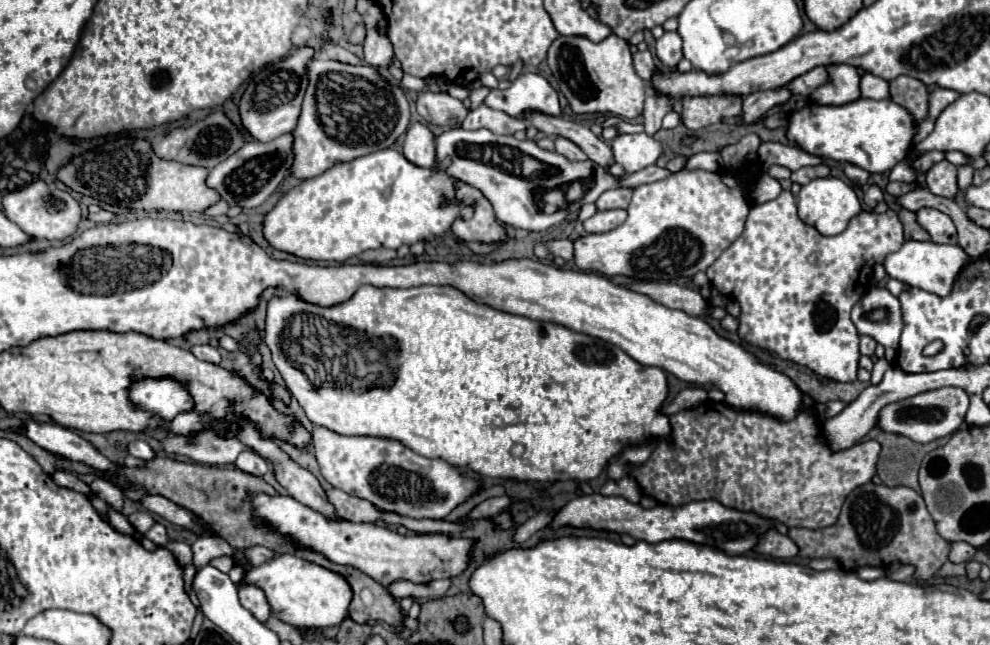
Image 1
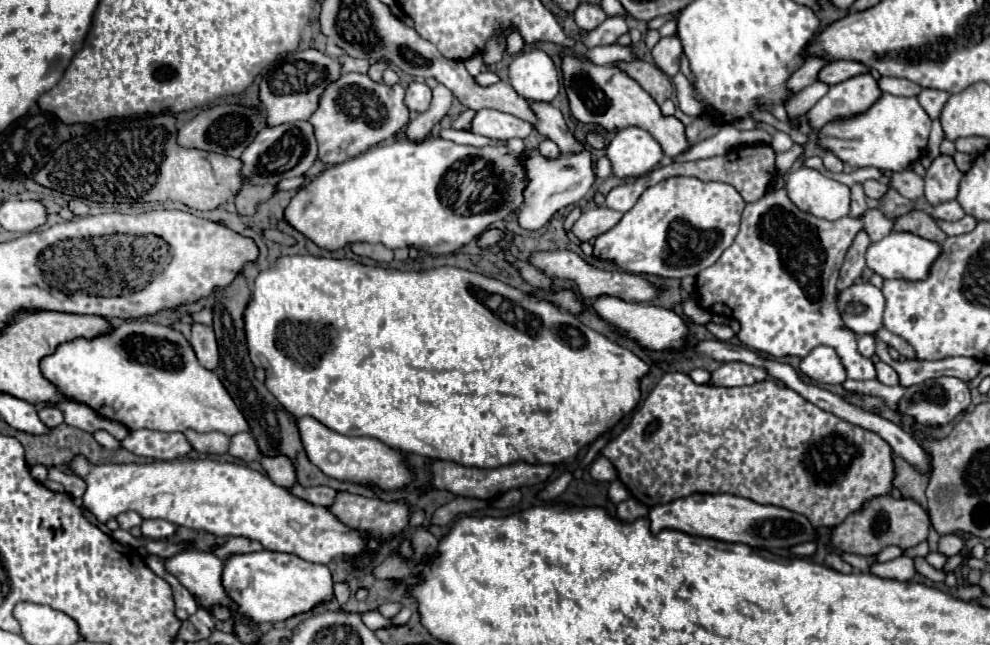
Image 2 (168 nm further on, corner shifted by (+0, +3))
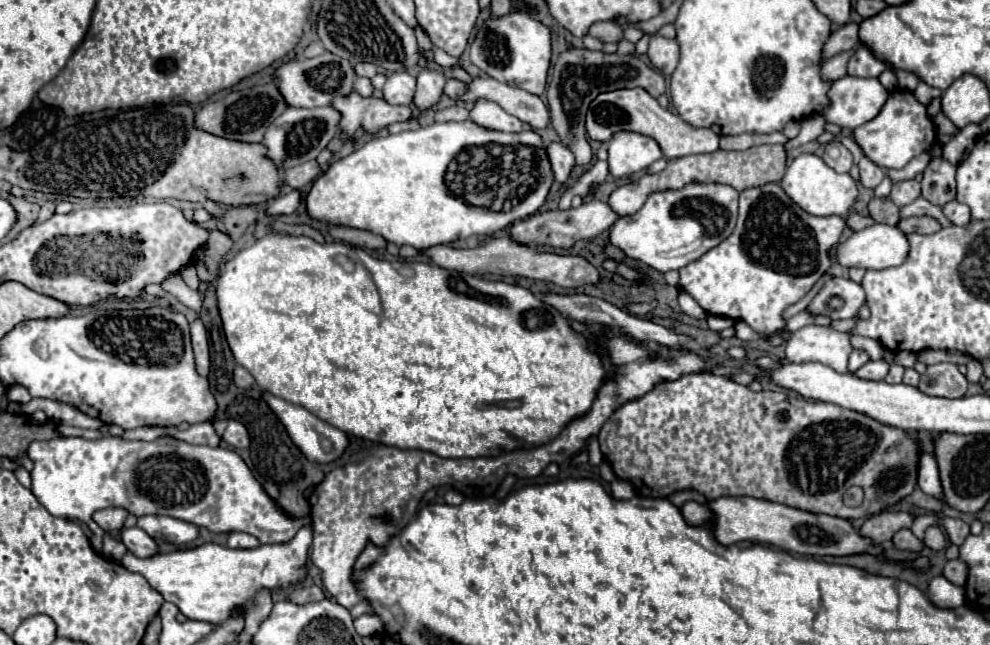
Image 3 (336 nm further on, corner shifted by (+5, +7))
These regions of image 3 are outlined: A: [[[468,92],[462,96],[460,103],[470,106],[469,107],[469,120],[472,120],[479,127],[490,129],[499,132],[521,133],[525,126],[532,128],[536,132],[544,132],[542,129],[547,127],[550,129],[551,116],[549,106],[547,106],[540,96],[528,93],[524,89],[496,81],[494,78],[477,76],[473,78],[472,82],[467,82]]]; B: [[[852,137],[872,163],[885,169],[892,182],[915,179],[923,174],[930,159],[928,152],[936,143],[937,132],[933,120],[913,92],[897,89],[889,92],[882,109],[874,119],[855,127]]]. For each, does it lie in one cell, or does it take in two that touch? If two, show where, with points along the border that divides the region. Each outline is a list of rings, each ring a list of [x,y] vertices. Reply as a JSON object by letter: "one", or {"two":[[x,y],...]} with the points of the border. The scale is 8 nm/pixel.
{"A":{"two":[[469,105],[480,97],[493,100],[525,125]]},"B":{"two":[[927,152],[923,151],[914,156],[901,168],[885,170]]}}

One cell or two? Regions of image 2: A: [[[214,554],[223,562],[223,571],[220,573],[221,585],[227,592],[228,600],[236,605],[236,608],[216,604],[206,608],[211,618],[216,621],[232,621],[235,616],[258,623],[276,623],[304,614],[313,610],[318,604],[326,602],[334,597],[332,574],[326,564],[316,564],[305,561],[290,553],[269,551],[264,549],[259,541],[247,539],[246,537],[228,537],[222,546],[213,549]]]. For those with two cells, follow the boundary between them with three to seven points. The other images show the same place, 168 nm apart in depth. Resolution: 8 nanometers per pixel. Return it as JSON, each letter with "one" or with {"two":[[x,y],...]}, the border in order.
{"A":{"two":[[263,549],[231,554],[222,560]]}}

